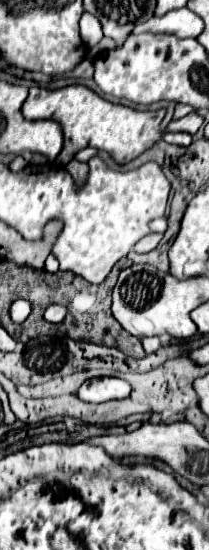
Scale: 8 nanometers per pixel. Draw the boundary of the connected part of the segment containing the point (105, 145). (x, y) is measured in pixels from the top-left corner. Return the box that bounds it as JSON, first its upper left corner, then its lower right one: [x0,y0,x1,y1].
[22,86,192,166]

